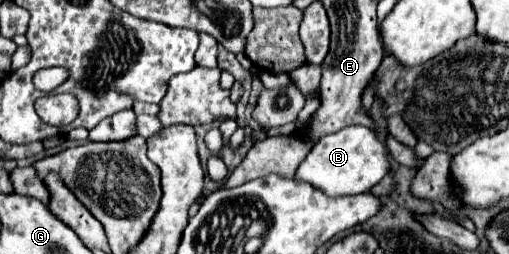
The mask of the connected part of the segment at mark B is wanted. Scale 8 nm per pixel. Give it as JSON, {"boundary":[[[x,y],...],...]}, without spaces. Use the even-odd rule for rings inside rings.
{"boundary":[[[350,125],[318,139],[314,149],[298,167],[296,177],[326,191],[326,195],[330,197],[340,197],[340,195],[368,193],[388,171],[390,161],[384,141],[380,141],[368,127]]]}

